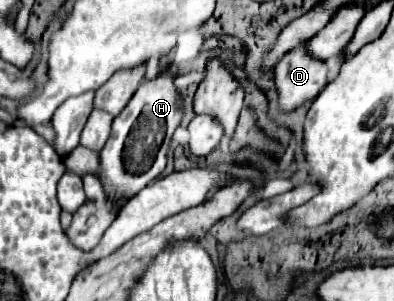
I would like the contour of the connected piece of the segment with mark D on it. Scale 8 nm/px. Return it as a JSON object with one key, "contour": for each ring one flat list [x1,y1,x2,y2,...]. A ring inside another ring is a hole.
{"contour":[[308,42,294,46,274,68,280,108,290,112,310,98,316,98,328,84,328,64,308,52]]}

